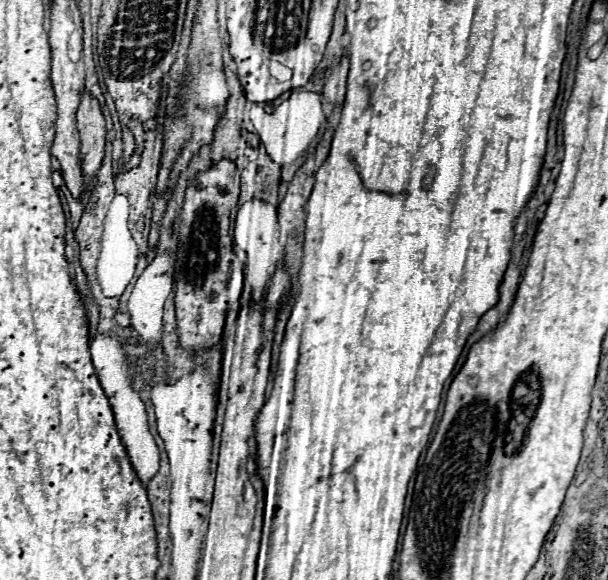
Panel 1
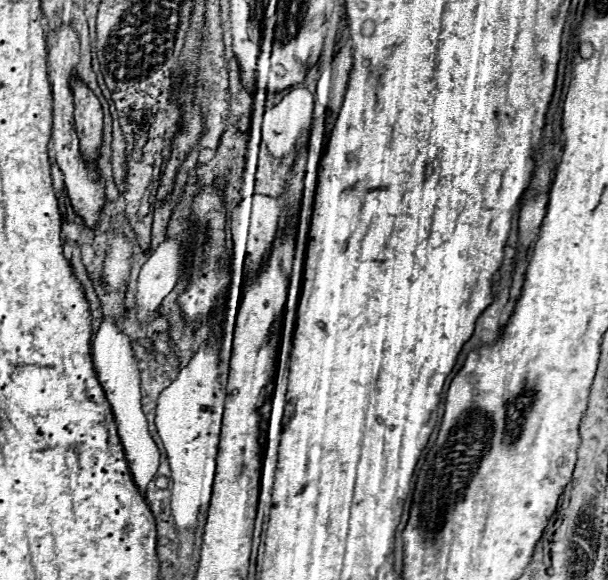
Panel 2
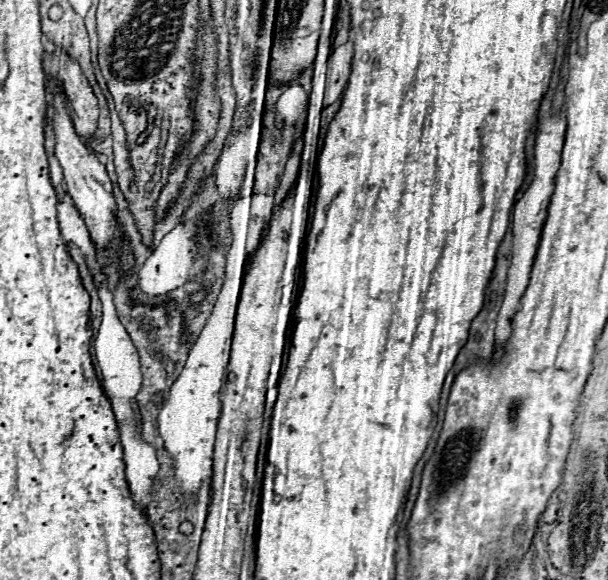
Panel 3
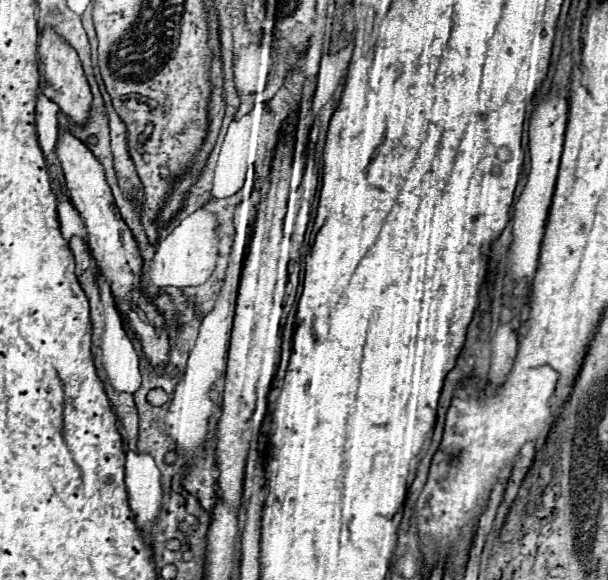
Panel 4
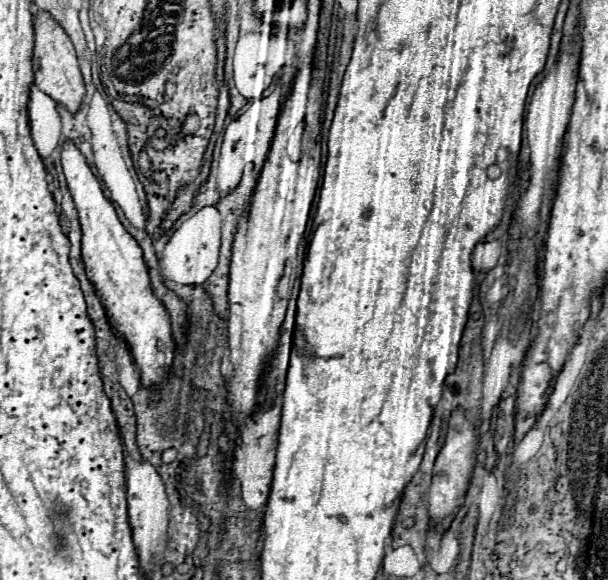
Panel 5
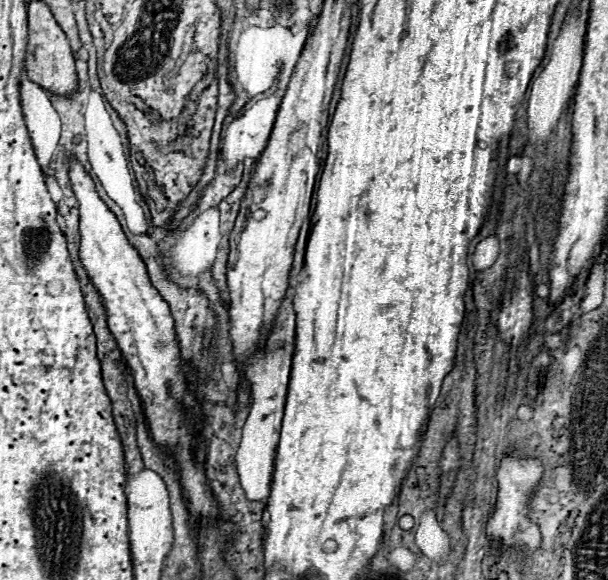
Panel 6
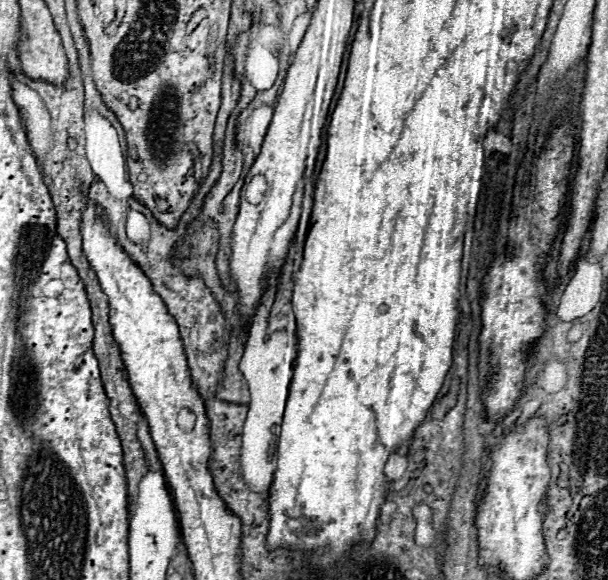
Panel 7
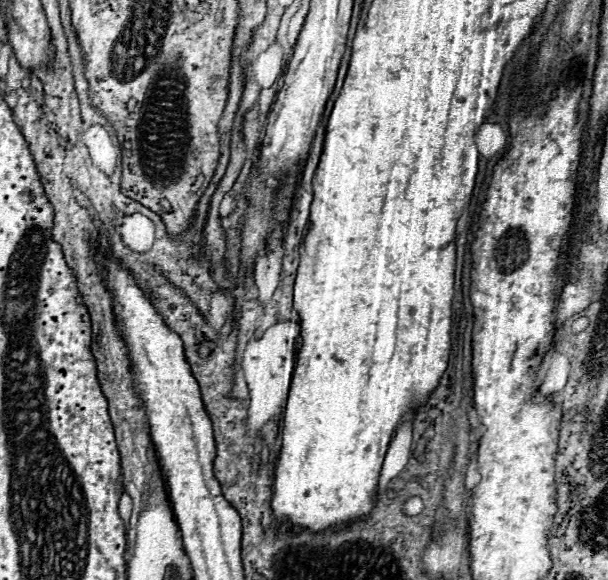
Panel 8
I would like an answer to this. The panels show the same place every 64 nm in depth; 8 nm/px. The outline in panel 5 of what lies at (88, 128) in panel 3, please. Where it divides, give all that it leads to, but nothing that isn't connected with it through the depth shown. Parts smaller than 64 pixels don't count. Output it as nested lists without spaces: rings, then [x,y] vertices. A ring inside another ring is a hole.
[[[38,12],[34,18],[34,54],[32,54],[32,64],[34,64],[34,84],[46,92],[54,102],[64,106],[70,114],[76,114],[80,106],[84,104],[86,96],[86,86],[82,80],[82,72],[78,66],[76,50],[68,36],[62,32],[62,28],[50,18],[48,12]]]

